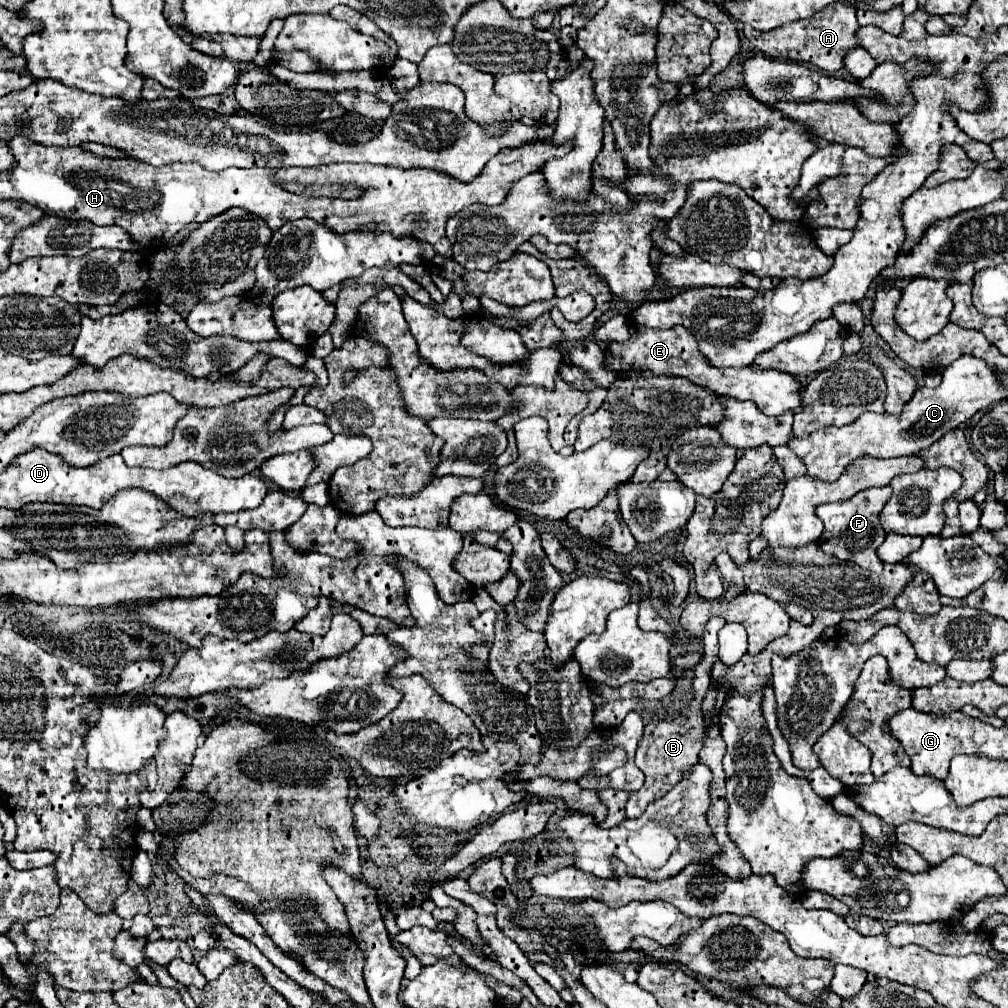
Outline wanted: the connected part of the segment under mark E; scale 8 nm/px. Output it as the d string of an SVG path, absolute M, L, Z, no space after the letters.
M631 325L629 333L631 333L629 341L611 343L607 347L605 363L611 371L639 369L639 371L649 371L655 375L683 377L717 395L725 395L737 401L753 401L767 415L781 415L785 411L797 413L801 409L801 397L799 397L801 383L795 381L793 375L777 371L777 369L757 369L757 367L719 369L719 367L713 367L709 359L699 351L693 335L681 325L665 329L665 331L649 329L643 325Z

